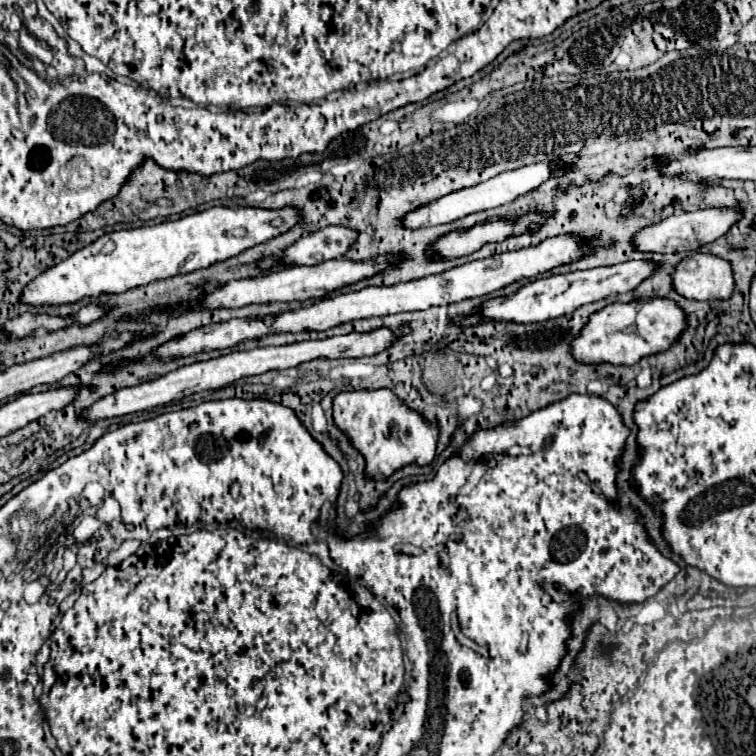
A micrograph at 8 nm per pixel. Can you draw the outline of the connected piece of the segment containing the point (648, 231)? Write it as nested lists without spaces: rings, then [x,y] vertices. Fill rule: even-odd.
[[[706,208],[706,210],[696,210],[696,212],[676,212],[674,216],[668,216],[658,224],[650,224],[650,226],[642,228],[640,232],[636,232],[630,238],[630,242],[632,242],[634,250],[638,250],[638,252],[664,252],[664,254],[690,252],[690,250],[698,250],[700,246],[722,238],[730,230],[730,226],[740,218],[742,218],[740,212],[720,210],[720,208]]]

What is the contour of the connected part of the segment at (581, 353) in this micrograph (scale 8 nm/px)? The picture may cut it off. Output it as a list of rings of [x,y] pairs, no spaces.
[[[650,298],[634,300],[628,304],[614,302],[588,316],[584,330],[572,338],[572,358],[582,364],[608,362],[614,366],[632,366],[644,356],[668,350],[684,332],[684,328],[684,312],[672,300]]]

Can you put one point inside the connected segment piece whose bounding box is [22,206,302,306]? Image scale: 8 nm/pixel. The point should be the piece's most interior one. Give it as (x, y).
(142, 255)

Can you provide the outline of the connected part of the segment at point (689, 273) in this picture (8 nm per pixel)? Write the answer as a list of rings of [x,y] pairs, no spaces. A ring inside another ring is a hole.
[[[712,254],[686,256],[674,268],[672,288],[690,300],[726,300],[734,292],[732,266]]]

